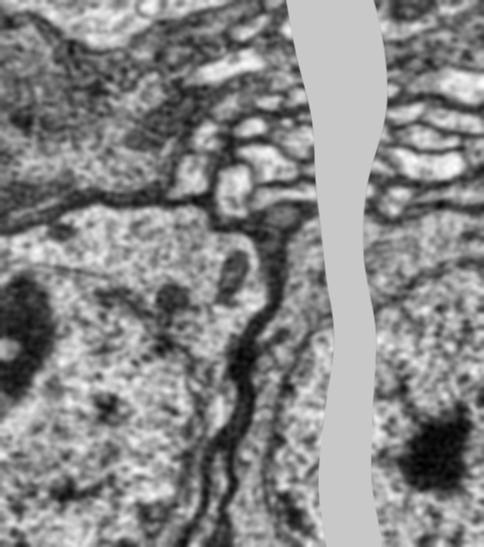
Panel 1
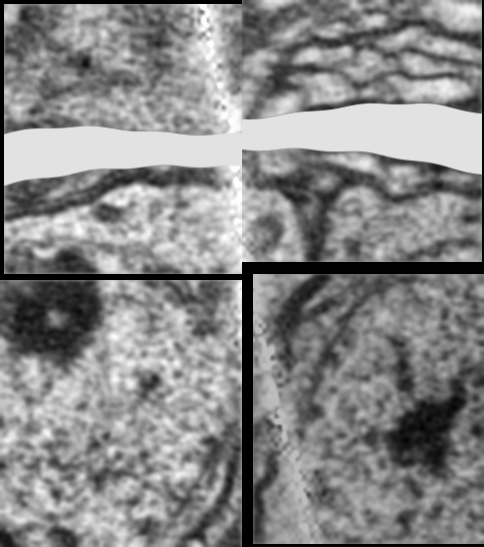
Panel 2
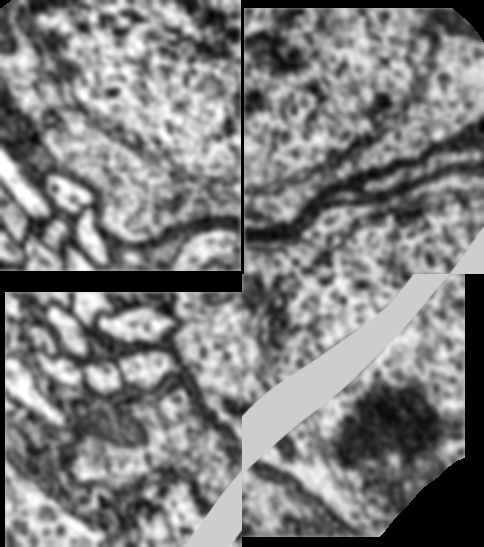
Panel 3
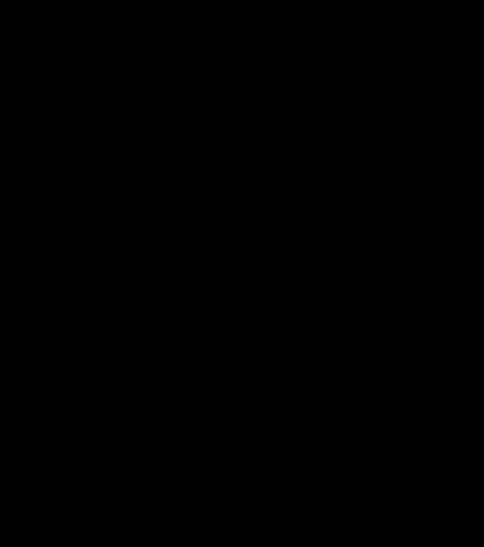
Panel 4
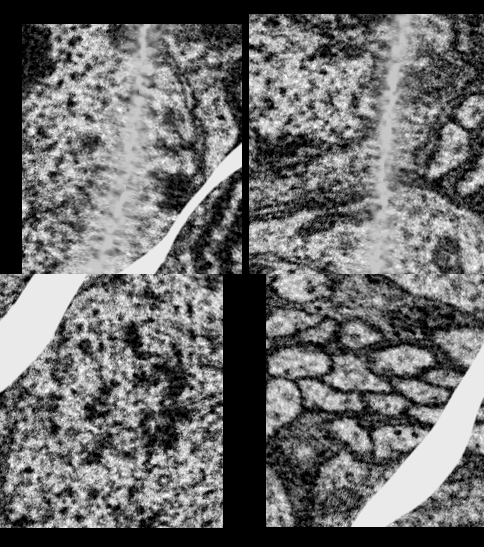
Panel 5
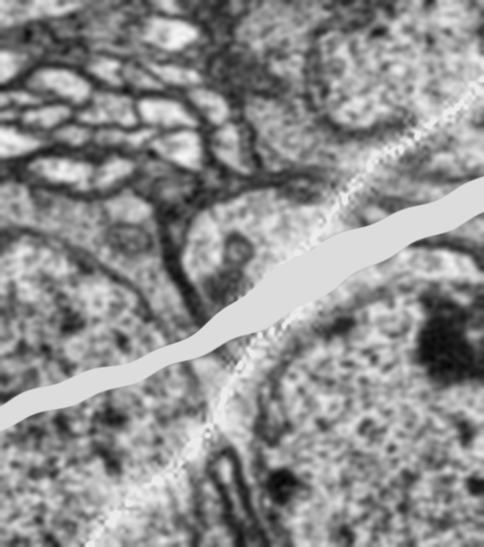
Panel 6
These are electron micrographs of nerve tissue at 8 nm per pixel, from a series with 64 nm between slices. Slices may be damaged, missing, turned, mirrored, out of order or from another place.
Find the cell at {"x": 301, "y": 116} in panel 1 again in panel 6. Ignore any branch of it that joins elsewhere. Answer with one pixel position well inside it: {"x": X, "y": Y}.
{"x": 62, "y": 85}

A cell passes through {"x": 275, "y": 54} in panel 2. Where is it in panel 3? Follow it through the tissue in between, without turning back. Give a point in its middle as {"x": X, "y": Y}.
{"x": 104, "y": 377}

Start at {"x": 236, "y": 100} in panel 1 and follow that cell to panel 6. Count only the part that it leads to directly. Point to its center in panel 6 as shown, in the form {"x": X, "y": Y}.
{"x": 172, "y": 76}

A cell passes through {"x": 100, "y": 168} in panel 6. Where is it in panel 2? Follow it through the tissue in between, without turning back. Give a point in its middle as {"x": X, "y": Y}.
{"x": 361, "y": 161}

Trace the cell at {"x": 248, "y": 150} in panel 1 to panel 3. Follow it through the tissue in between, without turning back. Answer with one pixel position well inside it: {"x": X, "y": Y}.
{"x": 90, "y": 298}

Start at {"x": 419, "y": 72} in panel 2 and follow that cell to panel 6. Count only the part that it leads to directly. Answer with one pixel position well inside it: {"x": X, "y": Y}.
{"x": 37, "y": 121}

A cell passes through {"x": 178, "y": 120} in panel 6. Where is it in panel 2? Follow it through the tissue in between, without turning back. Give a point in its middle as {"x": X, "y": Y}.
{"x": 313, "y": 57}

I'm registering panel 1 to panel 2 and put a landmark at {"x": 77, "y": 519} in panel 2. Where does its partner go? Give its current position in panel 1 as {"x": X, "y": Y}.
{"x": 41, "y": 536}

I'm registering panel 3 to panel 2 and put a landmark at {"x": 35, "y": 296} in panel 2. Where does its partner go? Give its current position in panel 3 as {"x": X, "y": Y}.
{"x": 394, "y": 449}

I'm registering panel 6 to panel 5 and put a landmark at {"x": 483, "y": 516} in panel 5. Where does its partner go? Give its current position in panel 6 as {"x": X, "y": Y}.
{"x": 16, "y": 221}

